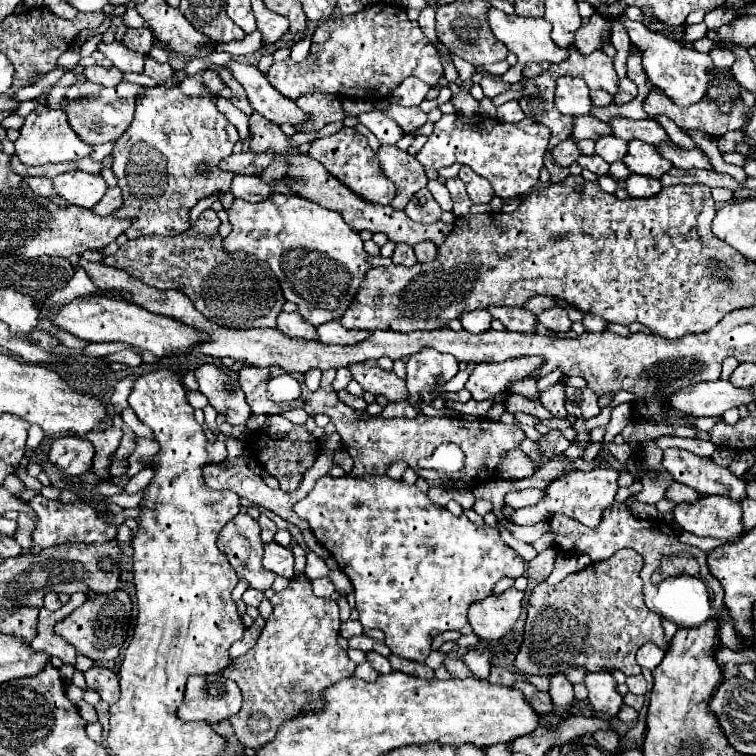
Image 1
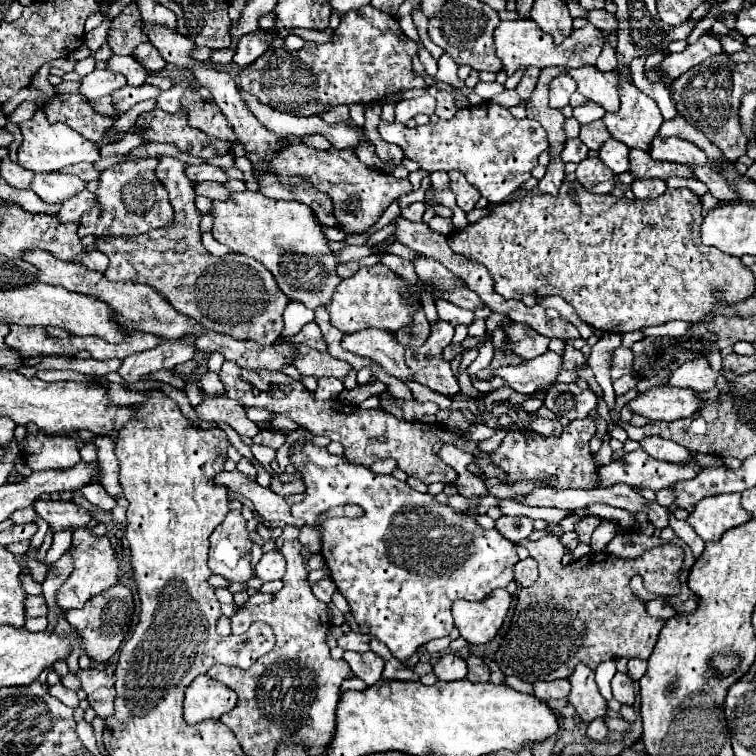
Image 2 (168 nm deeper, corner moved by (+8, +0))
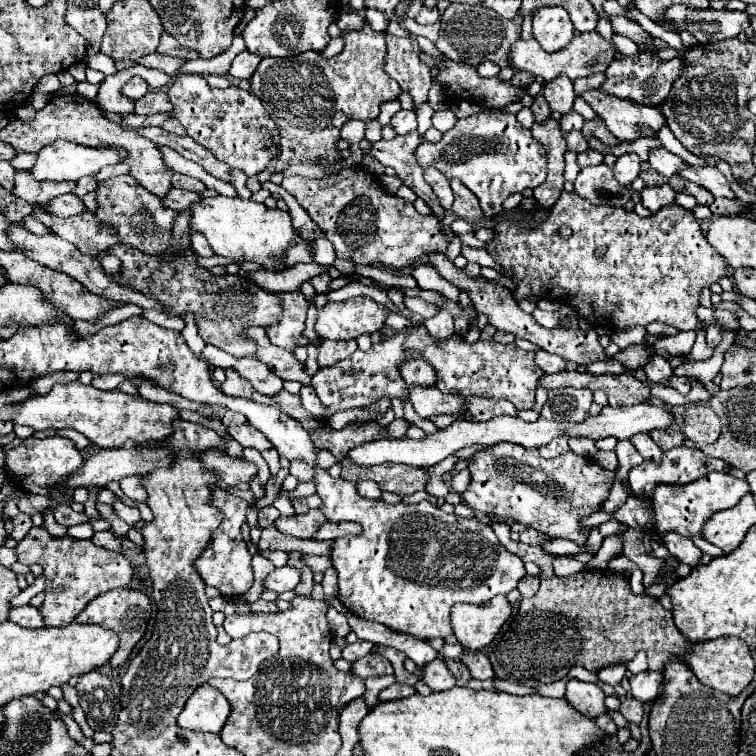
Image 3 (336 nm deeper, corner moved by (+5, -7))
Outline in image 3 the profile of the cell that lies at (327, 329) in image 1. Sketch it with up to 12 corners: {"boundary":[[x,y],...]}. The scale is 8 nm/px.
{"boundary":[[437,385],[407,387],[419,417],[467,411],[457,395],[445,395]]}

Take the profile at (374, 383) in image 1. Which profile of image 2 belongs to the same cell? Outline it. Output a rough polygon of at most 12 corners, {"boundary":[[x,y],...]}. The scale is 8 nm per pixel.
{"boundary":[[298,344],[294,366],[302,376],[344,380],[350,364]]}

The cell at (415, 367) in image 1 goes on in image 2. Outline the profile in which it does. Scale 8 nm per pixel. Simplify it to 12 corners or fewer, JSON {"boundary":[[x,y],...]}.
{"boundary":[[436,320],[422,348],[406,348],[414,380],[444,396],[462,390],[442,350],[454,326]]}

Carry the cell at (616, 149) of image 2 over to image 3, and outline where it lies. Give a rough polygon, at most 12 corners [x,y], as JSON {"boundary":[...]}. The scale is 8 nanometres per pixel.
{"boundary":[[623,153],[613,167],[615,179],[629,185],[639,175],[641,159]]}

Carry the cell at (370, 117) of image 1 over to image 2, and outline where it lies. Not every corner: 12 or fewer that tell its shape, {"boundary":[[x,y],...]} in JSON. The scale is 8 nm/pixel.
{"boundary":[[494,102],[386,142],[428,174],[460,170],[502,204],[548,148],[536,120]]}

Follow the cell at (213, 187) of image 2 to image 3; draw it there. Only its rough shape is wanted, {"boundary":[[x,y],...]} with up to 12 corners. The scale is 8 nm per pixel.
{"boundary":[[171,189],[163,197],[165,207],[175,211],[191,209],[203,197],[193,191]]}

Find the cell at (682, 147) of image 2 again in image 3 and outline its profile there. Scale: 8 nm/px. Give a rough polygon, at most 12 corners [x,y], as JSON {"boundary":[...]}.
{"boundary":[[687,165],[679,175],[715,197],[735,199],[717,167]]}

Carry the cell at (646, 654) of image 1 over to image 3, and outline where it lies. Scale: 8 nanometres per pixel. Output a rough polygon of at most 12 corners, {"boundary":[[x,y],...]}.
{"boundary":[[641,671],[629,679],[631,695],[651,703],[661,693],[663,675]]}

